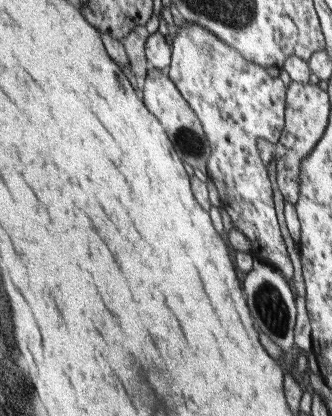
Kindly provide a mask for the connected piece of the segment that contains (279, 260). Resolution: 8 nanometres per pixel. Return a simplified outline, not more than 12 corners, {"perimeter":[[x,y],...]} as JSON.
{"perimeter":[[185,23],[167,77],[199,119],[251,257],[293,277],[259,137],[285,123],[279,77]]}

